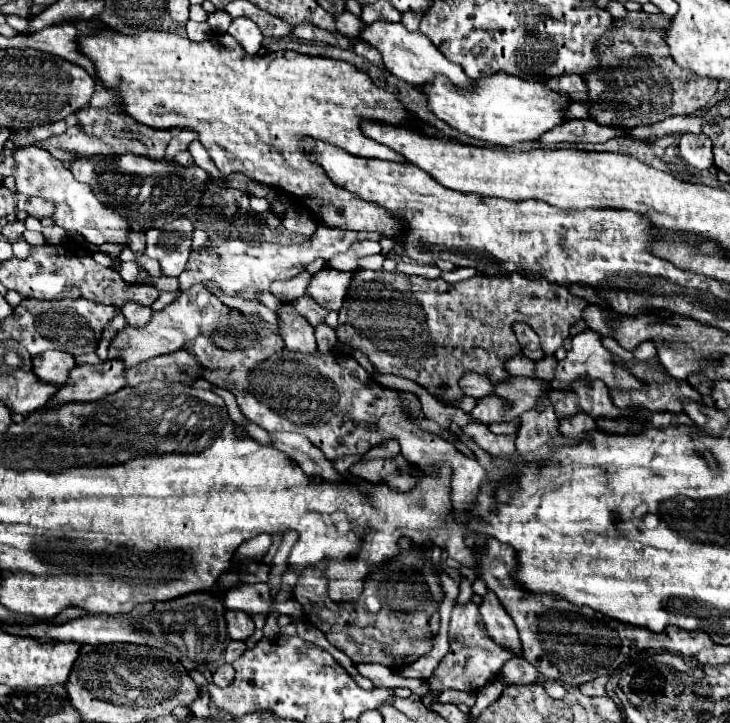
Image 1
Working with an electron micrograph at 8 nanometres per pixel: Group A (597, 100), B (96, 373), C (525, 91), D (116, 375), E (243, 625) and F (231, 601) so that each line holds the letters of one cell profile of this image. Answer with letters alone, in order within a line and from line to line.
A
B D
C
E
F

